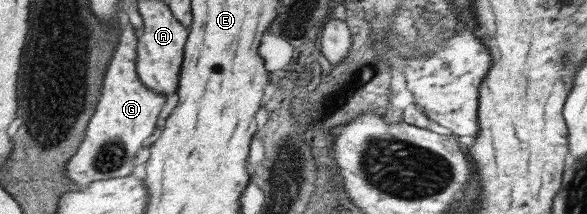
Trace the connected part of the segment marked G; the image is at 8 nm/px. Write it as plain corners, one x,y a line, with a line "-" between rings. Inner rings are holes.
128,23
120,34
119,44
107,68
104,88
93,120
88,124
85,140
69,162
69,175
85,188
98,180
129,176
147,155
146,145
159,137
163,129
161,114
167,104
165,94
149,90
138,72
137,46
139,33

